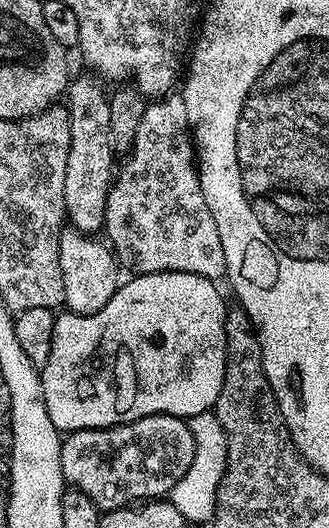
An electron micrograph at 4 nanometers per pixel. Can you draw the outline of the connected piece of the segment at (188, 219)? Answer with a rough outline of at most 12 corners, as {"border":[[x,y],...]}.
{"border":[[183,94],[145,106],[103,234],[132,273],[223,280]]}

